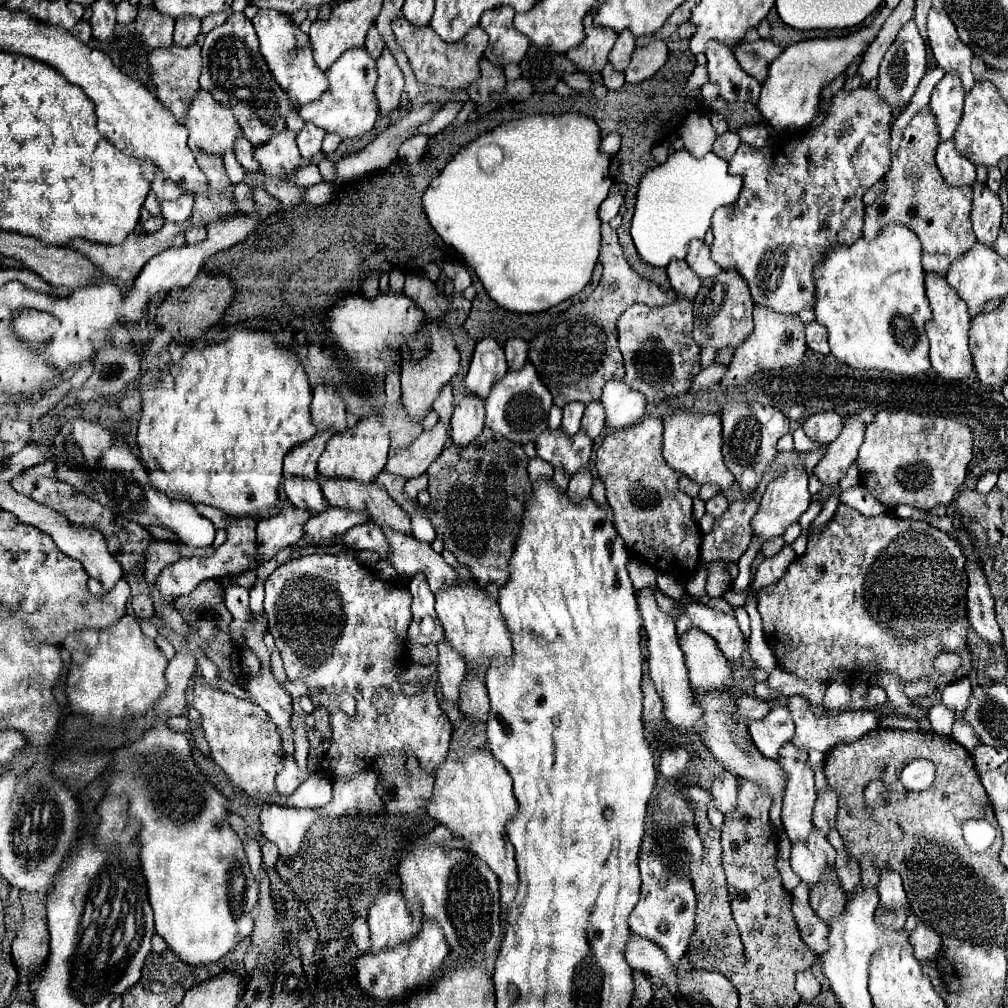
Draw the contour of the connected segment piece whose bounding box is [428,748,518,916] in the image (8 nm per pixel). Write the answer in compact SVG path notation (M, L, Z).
M488 748L468 752L464 760L458 760L456 754L448 754L448 758L436 768L434 798L428 802L428 814L436 818L438 824L460 836L466 842L468 850L480 856L498 876L504 916L518 888L514 848L506 838L506 824L516 816L516 812L518 804L512 792L512 778Z

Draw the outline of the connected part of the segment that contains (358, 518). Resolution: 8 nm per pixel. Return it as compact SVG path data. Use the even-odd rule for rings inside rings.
M330 506L328 510L314 514L306 524L304 524L304 540L310 540L314 544L328 542L346 530L350 530L356 524L364 524L366 516L360 512L344 510L344 508L334 508Z

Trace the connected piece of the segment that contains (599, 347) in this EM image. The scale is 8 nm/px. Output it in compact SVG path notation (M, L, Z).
M602 224L600 262L604 266L604 272L590 298L586 302L570 306L552 322L552 326L542 330L530 342L528 360L534 364L540 380L552 392L556 406L564 406L572 400L580 400L582 404L596 402L608 380L624 378L624 362L618 350L616 320L630 304L642 302L656 308L666 306L678 298L674 290L662 292L654 282L640 278L630 268L618 244L616 232L608 224Z

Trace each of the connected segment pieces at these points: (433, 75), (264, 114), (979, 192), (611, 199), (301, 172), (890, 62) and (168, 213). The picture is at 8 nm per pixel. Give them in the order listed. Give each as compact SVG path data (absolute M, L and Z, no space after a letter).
M398 18L392 24L392 30L396 34L396 42L404 48L418 82L440 86L446 90L460 90L460 88L468 88L468 84L472 84L476 76L480 76L478 62L484 58L484 50L488 48L488 34L480 26L472 28L460 42L454 42L454 44L440 40L430 26L418 28L404 18Z
M230 14L222 26L206 34L200 86L210 92L218 104L230 106L244 138L254 146L266 144L272 136L278 136L286 128L286 114L296 110L296 102L276 84L272 72L268 72L256 30L244 14Z
M972 184L974 188L974 204L972 204L972 228L984 246L994 248L994 240L1000 232L1002 204L1000 198L988 190L984 184Z
M620 192L610 194L610 196L602 202L602 206L600 206L600 210L598 210L600 222L610 222L610 220L618 214L620 204L622 204L622 194L620 194Z
M308 164L308 166L304 166L304 168L298 168L296 174L294 174L290 180L292 180L296 186L306 188L306 186L312 186L312 184L322 182L322 176L320 176L320 172L318 172L318 166Z
M910 20L900 28L898 38L888 48L888 52L880 64L880 74L878 74L878 88L876 90L878 90L880 98L892 108L892 114L902 112L906 108L906 104L912 100L916 86L920 84L922 76L926 74L926 66L928 66L926 44L924 44L914 20Z
M182 194L176 202L162 202L162 214L166 222L184 222L192 216L192 206L194 206L194 196Z

